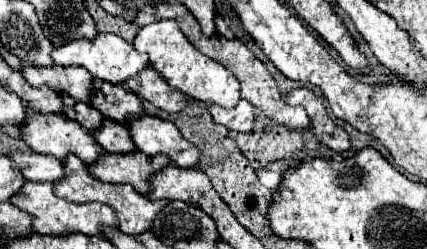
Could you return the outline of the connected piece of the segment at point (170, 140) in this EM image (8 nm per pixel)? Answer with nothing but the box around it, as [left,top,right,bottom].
[129,115,201,169]

